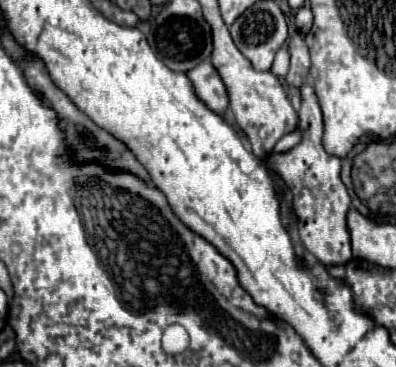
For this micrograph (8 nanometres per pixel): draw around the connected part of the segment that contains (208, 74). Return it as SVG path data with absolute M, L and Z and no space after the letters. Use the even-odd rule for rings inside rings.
M201 62L199 66L195 66L193 70L187 72L189 80L195 86L197 96L215 112L225 112L229 106L229 98L227 98L227 90L217 74L217 70L213 68L211 62Z

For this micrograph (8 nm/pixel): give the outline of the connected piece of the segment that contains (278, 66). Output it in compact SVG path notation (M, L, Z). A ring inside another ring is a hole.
M283 46L283 48L277 52L277 56L275 56L275 62L273 62L271 72L273 72L275 76L283 78L283 76L287 74L287 70L289 70L289 52L287 52L287 48Z

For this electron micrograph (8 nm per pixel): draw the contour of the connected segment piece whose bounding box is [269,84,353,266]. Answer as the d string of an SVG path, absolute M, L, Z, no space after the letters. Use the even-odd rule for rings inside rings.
M309 84L301 86L301 110L299 110L299 130L303 130L303 140L285 154L271 154L269 156L269 170L277 172L287 188L293 194L291 210L295 216L295 228L301 244L307 252L311 252L319 262L325 266L345 264L353 258L351 254L351 240L347 230L347 210L351 198L347 194L345 184L339 178L341 160L327 154L323 150L323 118L321 108L315 96L315 90Z

